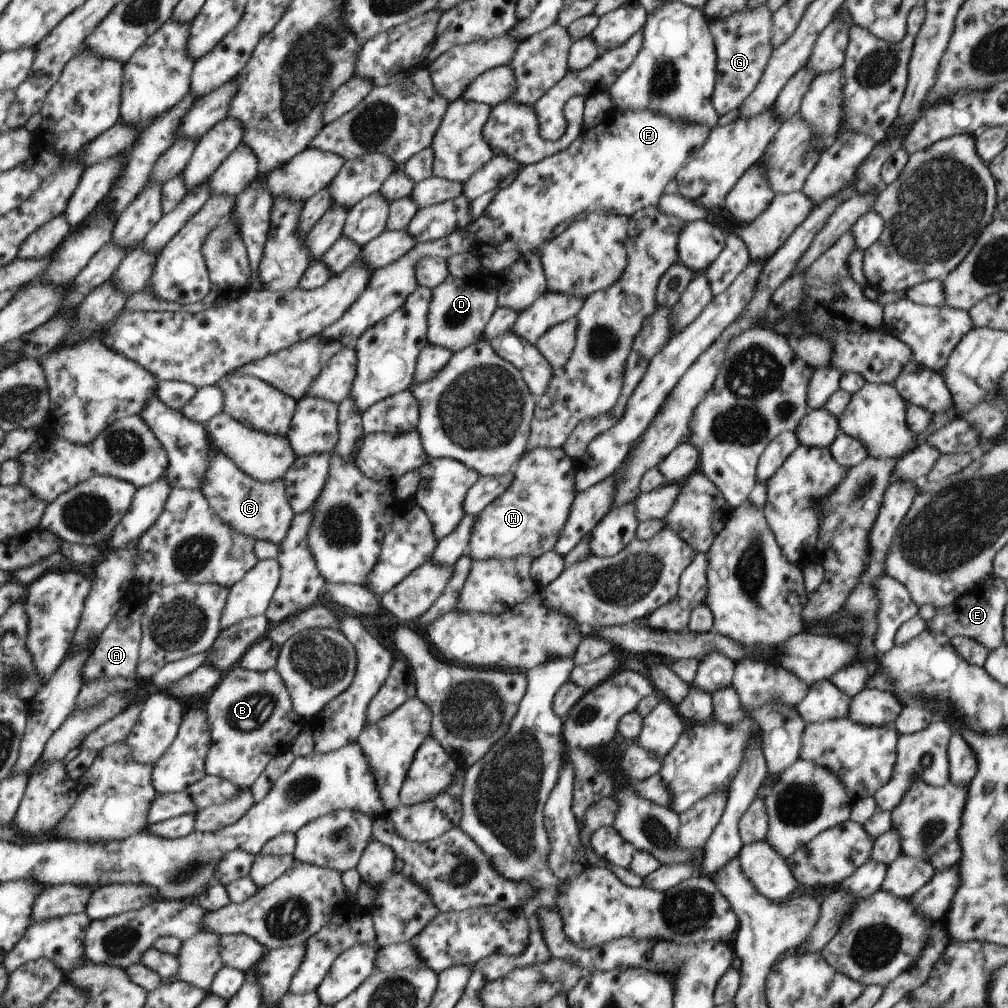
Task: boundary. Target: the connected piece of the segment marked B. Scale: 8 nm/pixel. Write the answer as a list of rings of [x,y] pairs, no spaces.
[[[238,664],[223,676],[214,694],[208,698],[204,712],[206,712],[206,720],[210,726],[210,746],[208,746],[205,759],[206,775],[218,776],[242,789],[250,789],[258,776],[264,772],[268,762],[290,749],[300,729],[308,724],[294,712],[284,680],[280,678],[280,674],[275,669],[256,672],[244,670]]]

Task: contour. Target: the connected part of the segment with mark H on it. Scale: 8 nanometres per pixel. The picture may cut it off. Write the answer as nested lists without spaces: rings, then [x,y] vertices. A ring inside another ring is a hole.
[[[534,448],[520,456],[515,464],[511,475],[514,476],[508,490],[492,500],[472,524],[471,538],[469,541],[468,554],[472,561],[490,560],[512,560],[520,556],[530,556],[536,559],[546,552],[552,551],[560,532],[569,516],[572,504],[576,498],[575,468],[576,456],[564,452],[562,448]]]

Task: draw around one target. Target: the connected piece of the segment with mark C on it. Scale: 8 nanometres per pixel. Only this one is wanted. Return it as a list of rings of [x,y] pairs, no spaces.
[[[212,443],[210,448],[212,448],[210,460],[208,460],[208,468],[206,468],[200,491],[212,508],[212,512],[224,524],[232,526],[234,530],[254,540],[272,542],[274,545],[280,544],[286,538],[296,514],[288,502],[283,478],[278,478],[274,482],[258,482],[248,474],[244,474],[224,452],[216,450]]]

